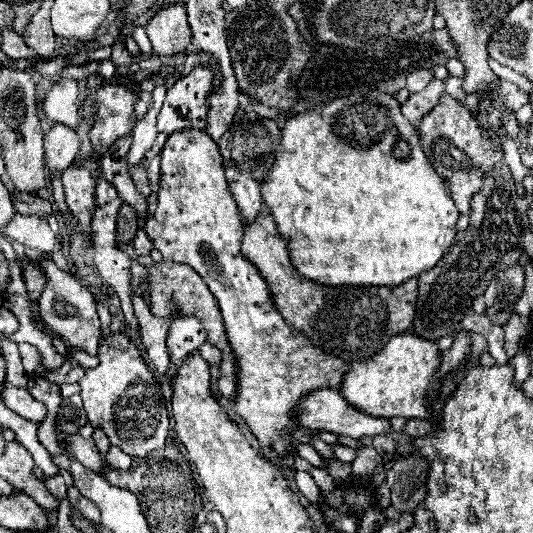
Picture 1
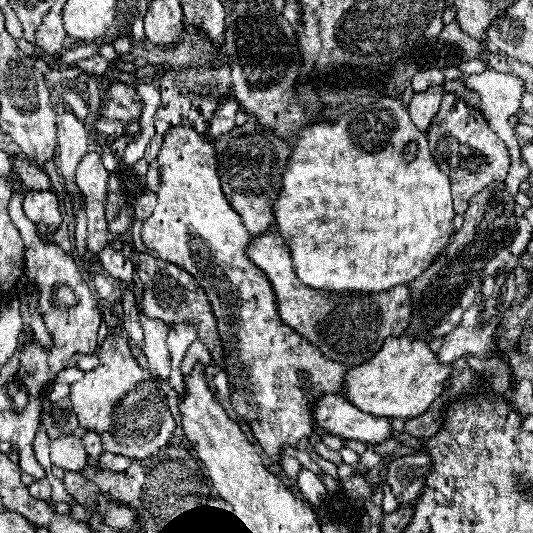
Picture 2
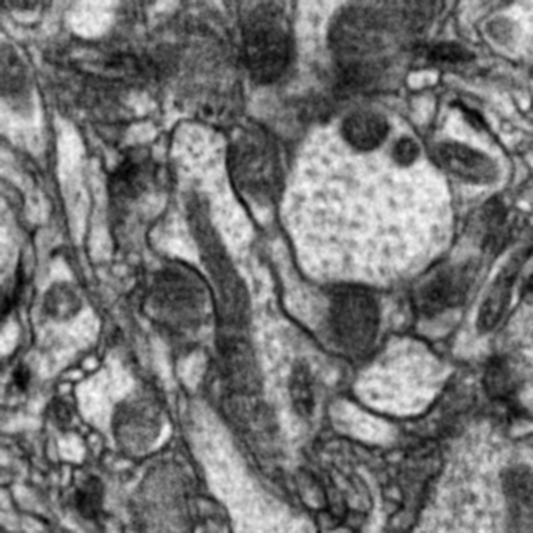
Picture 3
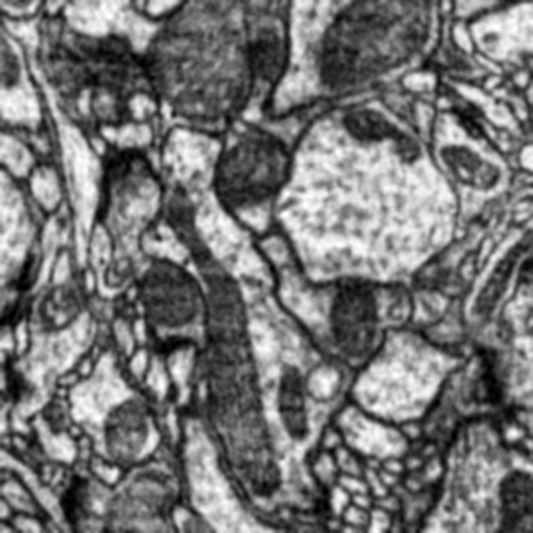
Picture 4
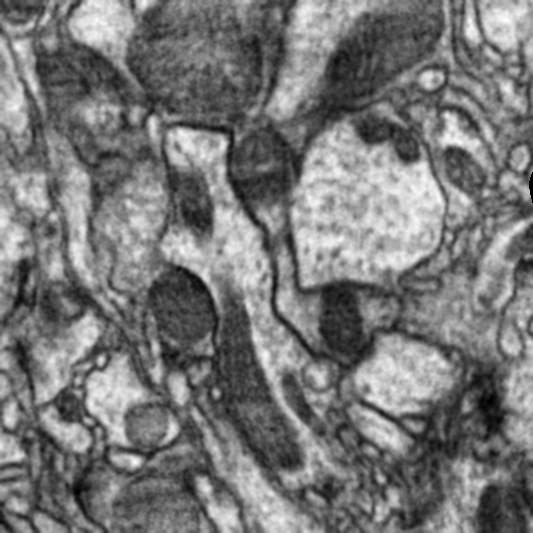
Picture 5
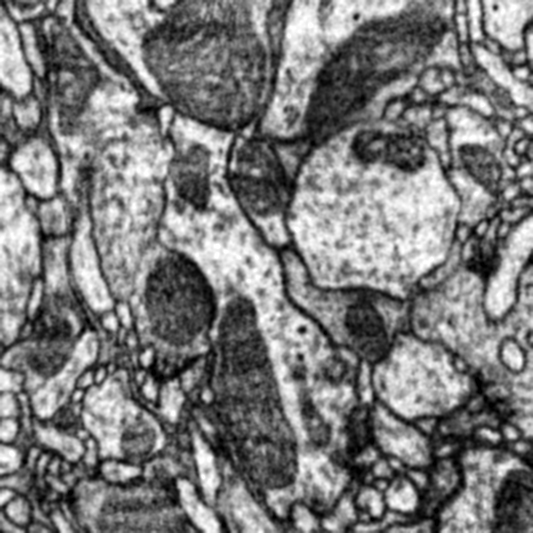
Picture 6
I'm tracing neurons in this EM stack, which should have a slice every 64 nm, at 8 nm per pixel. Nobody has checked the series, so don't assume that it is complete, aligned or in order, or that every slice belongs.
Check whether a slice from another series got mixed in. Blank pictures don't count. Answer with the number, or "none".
none

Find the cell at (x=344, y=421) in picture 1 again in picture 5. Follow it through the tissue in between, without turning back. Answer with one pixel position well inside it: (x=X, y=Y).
(x=386, y=435)

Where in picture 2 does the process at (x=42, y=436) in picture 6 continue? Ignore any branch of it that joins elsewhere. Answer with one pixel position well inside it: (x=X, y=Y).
(x=68, y=453)

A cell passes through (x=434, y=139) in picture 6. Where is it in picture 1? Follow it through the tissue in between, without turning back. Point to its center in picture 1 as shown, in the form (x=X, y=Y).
(x=420, y=105)

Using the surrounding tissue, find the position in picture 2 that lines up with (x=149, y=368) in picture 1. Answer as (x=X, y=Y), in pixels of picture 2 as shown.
(x=149, y=364)

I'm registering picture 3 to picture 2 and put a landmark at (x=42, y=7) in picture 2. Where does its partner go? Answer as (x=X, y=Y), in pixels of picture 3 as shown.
(x=36, y=5)

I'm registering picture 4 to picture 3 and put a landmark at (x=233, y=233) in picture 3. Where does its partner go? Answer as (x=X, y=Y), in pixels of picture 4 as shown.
(x=218, y=236)

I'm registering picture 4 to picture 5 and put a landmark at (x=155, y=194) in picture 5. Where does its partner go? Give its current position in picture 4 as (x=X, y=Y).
(x=148, y=192)

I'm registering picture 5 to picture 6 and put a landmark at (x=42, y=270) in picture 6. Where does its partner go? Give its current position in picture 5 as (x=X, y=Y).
(x=36, y=261)

